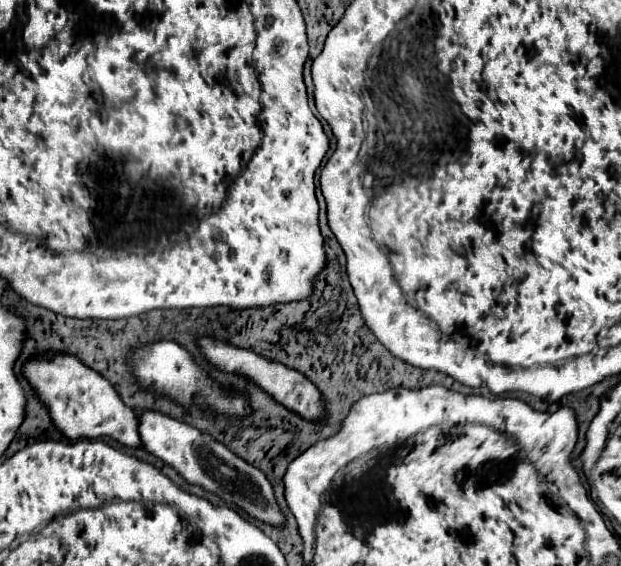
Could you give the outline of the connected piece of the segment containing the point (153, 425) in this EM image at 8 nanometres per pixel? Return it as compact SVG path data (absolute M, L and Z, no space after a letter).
M143 410L141 414L137 414L137 420L143 448L165 464L173 466L187 482L203 486L205 490L221 496L229 504L235 502L239 508L243 508L249 516L257 520L263 520L271 526L283 524L283 514L277 508L271 482L265 480L265 474L261 470L249 466L245 460L227 450L221 442L209 438L209 434L201 434L197 428L183 424L167 414L161 414L157 410Z

